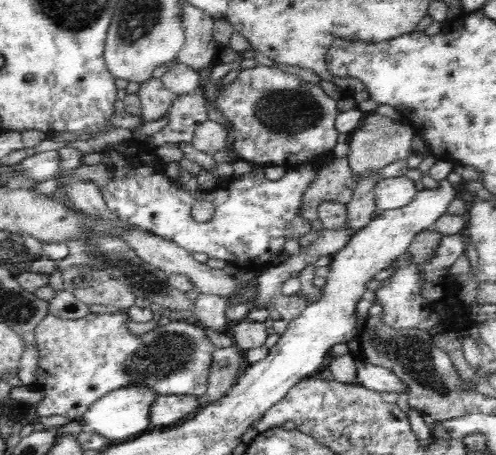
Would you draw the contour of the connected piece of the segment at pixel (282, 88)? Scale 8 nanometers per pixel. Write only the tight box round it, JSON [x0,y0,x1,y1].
[215,65,337,170]

